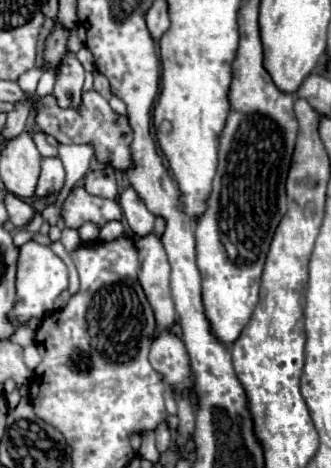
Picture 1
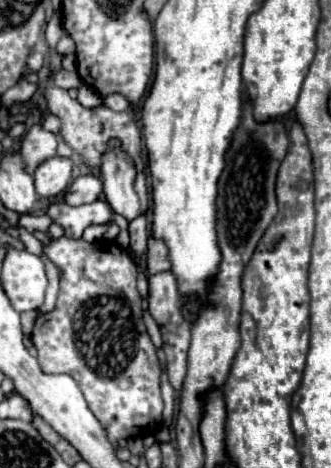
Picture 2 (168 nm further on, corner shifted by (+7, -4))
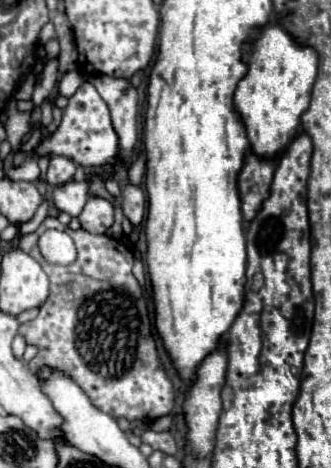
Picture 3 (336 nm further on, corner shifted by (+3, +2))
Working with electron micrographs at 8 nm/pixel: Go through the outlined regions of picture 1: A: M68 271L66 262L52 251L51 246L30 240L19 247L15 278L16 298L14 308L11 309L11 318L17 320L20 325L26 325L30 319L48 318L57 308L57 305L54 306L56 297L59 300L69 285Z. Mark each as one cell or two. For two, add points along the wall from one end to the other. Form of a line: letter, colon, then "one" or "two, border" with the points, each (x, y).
A: one

